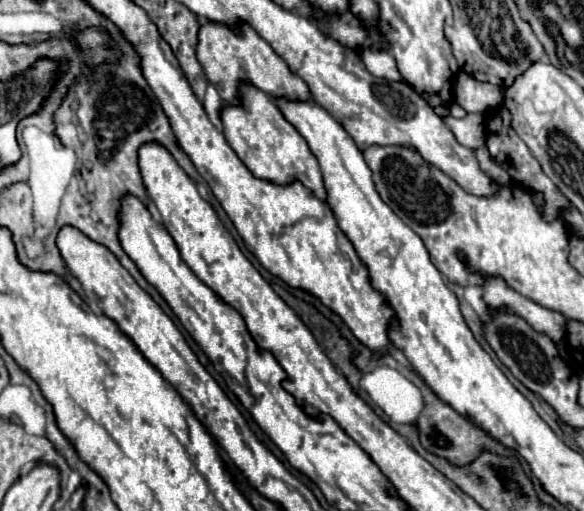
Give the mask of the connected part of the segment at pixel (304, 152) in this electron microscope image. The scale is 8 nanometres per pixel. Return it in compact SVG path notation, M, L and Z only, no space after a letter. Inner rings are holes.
M245 86L245 92L241 92L241 104L223 108L221 122L229 146L237 152L241 162L251 170L255 178L279 186L301 182L313 192L313 196L327 204L327 190L317 158L313 156L307 140L293 128L293 124L285 120L279 106L269 96L265 96L265 92L261 92L259 88Z

